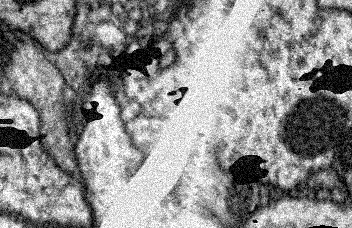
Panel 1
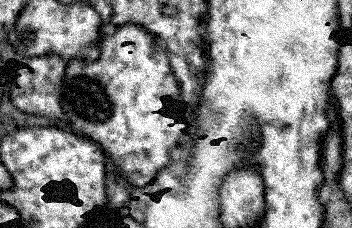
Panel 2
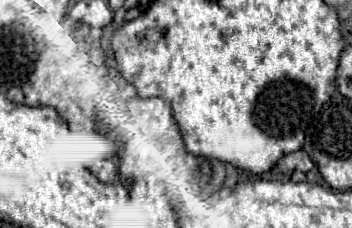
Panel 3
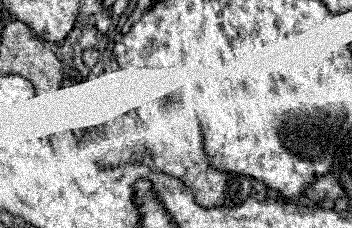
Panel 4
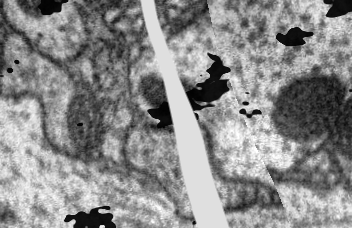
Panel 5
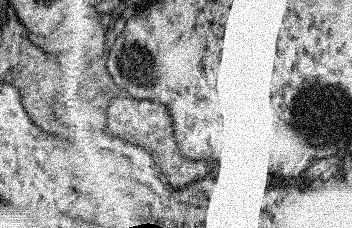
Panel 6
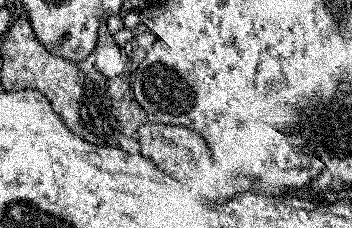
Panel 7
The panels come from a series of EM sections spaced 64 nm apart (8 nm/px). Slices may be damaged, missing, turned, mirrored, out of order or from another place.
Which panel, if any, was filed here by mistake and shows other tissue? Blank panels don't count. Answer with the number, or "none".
2

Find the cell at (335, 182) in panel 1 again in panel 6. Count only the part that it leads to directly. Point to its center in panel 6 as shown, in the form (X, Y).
(327, 167)

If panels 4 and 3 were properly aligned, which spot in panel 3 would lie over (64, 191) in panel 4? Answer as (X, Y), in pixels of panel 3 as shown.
(68, 199)

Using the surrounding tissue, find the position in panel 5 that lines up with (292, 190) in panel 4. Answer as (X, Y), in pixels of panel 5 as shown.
(286, 168)

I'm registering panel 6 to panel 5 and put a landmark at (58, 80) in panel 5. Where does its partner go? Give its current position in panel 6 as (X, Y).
(42, 73)

